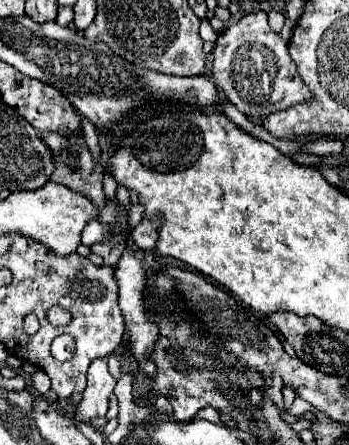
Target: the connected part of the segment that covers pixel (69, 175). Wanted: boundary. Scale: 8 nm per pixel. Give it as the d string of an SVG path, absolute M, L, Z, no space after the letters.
M45 132L43 140L51 148L53 160L57 164L51 180L85 194L101 210L105 206L105 192L101 184L105 170L101 164L93 162L83 136L69 140L61 134Z

